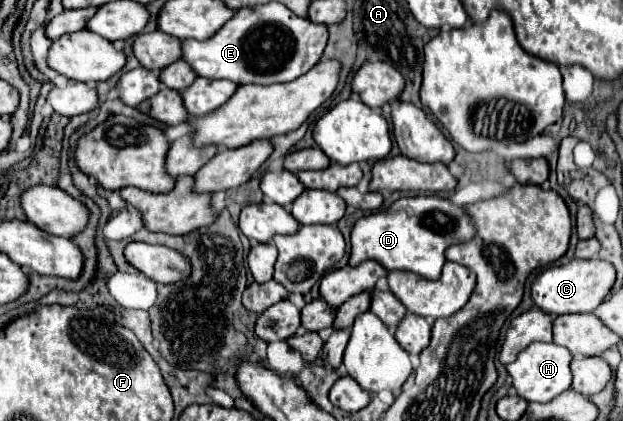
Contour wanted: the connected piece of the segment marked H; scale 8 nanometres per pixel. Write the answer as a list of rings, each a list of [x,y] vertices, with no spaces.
[[[533,342],[529,344],[515,362],[507,364],[507,372],[513,378],[513,386],[521,398],[527,402],[551,402],[555,396],[571,388],[571,352],[553,342]]]

